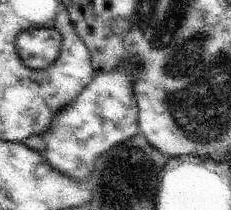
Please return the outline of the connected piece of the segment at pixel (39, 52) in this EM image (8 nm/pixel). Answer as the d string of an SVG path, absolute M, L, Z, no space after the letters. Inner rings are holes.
M33 29L23 32L19 39L19 50L24 65L32 70L52 68L64 50L62 32L56 29Z

